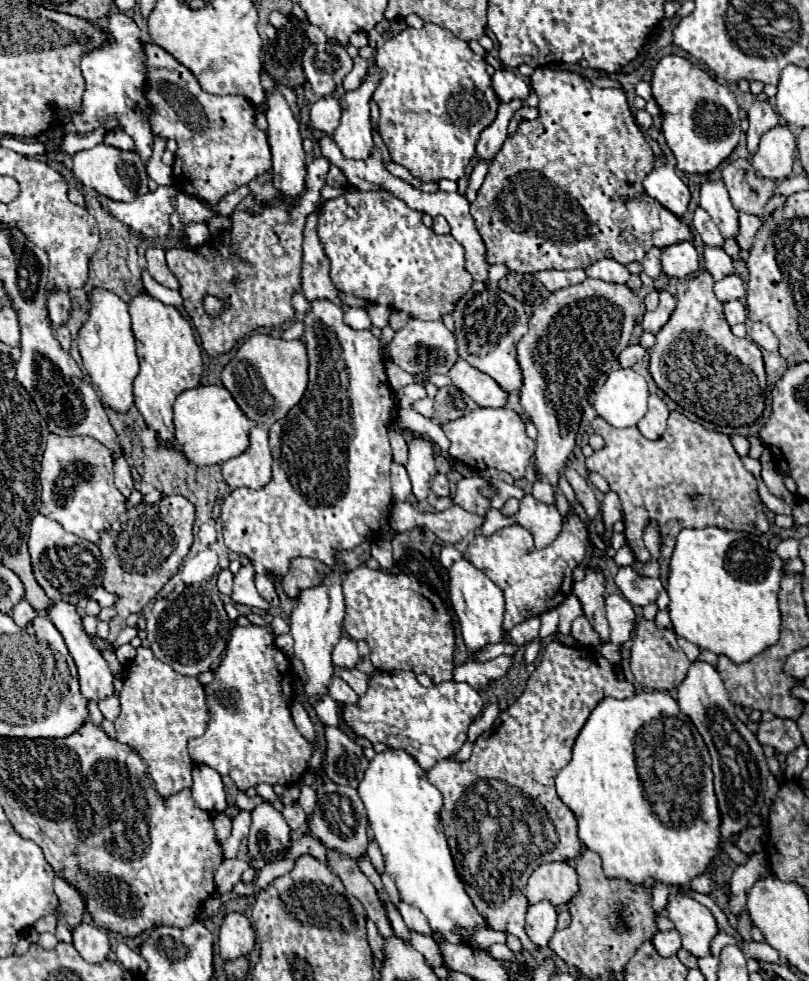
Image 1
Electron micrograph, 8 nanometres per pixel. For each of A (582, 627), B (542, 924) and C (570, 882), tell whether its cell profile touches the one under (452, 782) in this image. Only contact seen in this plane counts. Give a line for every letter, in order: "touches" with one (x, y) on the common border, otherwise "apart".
A: touches (587, 645)
B: touches (524, 928)
C: touches (535, 870)

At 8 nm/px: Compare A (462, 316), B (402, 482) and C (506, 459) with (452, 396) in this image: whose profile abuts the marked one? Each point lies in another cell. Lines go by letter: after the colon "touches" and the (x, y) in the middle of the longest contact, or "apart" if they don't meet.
A: apart
B: apart
C: touches (454, 419)

